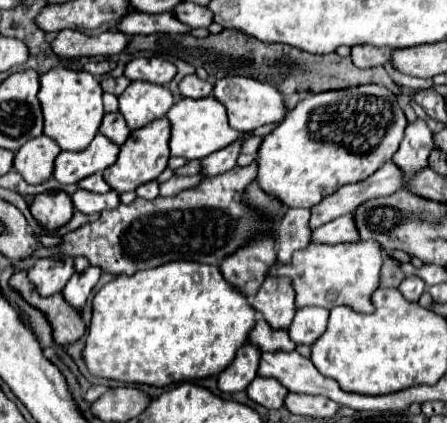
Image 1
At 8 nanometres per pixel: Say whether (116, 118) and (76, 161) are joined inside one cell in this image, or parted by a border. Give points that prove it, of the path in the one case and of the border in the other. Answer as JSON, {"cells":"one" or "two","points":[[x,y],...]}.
{"cells":"two","points":[[99,131],[104,136],[106,136],[106,138],[109,138],[112,142],[114,142],[114,144],[117,144],[120,147]]}

